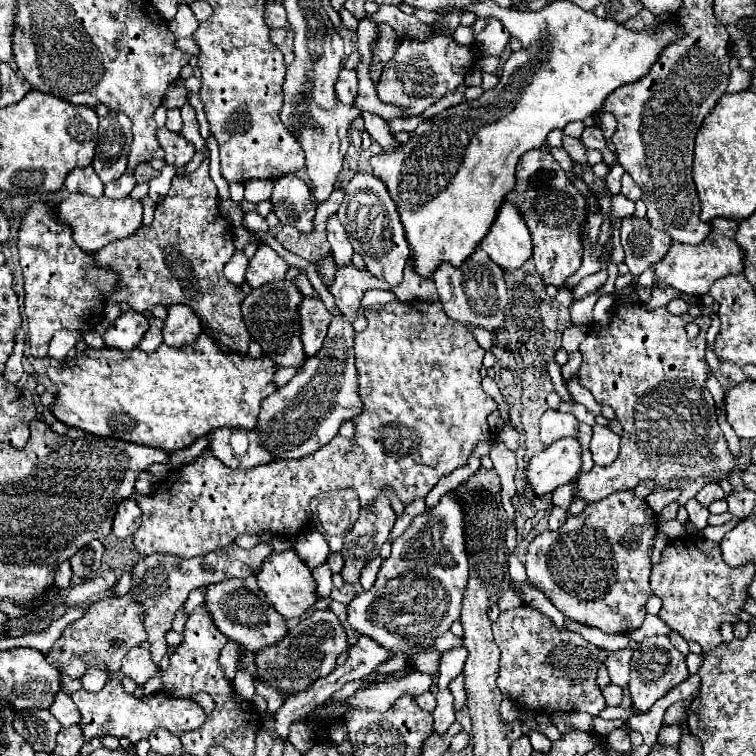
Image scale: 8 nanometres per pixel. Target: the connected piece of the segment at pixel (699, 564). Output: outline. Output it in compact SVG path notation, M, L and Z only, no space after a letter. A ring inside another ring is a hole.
M691 534L667 544L661 562L653 566L651 590L663 600L659 618L685 640L697 640L703 652L709 652L723 642L719 626L723 622L735 622L735 614L741 612L743 602L749 598L747 586L751 580L753 566L729 570L721 558L719 544Z

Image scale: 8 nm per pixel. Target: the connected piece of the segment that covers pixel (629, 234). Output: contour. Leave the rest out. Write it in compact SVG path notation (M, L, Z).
M625 216L621 218L621 246L625 250L625 264L633 278L637 278L643 270L651 266L651 262L659 262L669 252L673 238L651 226L647 218Z

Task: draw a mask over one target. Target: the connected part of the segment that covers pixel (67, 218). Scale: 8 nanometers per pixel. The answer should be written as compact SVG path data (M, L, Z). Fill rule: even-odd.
M69 194L69 198L57 204L55 212L57 212L59 222L71 228L75 244L85 252L95 252L101 246L109 244L111 240L133 234L141 226L143 208L139 200L131 200L131 198L121 198L121 200L95 198L93 200L93 198L83 198L81 194Z

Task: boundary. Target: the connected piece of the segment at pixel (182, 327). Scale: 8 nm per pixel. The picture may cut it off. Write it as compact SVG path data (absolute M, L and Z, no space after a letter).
M173 304L169 306L169 318L165 318L165 326L163 326L163 340L167 346L187 346L197 342L199 334L203 332L201 320L197 318L197 314L193 314L193 310L189 310L189 306L183 304Z

